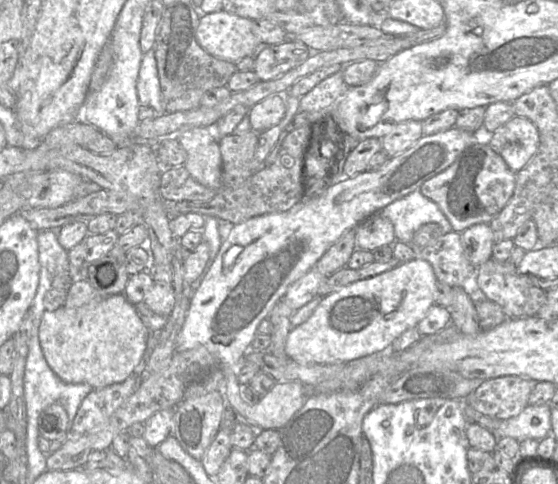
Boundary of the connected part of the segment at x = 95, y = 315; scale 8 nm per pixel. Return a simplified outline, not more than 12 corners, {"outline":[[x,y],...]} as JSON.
{"outline":[[123,294],[45,310],[43,355],[69,384],[137,372],[148,328]]}

